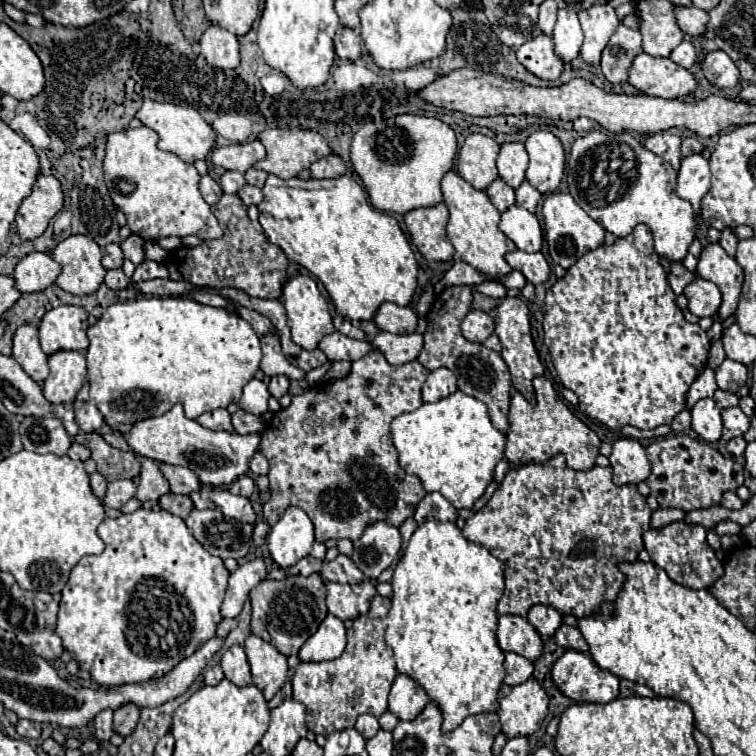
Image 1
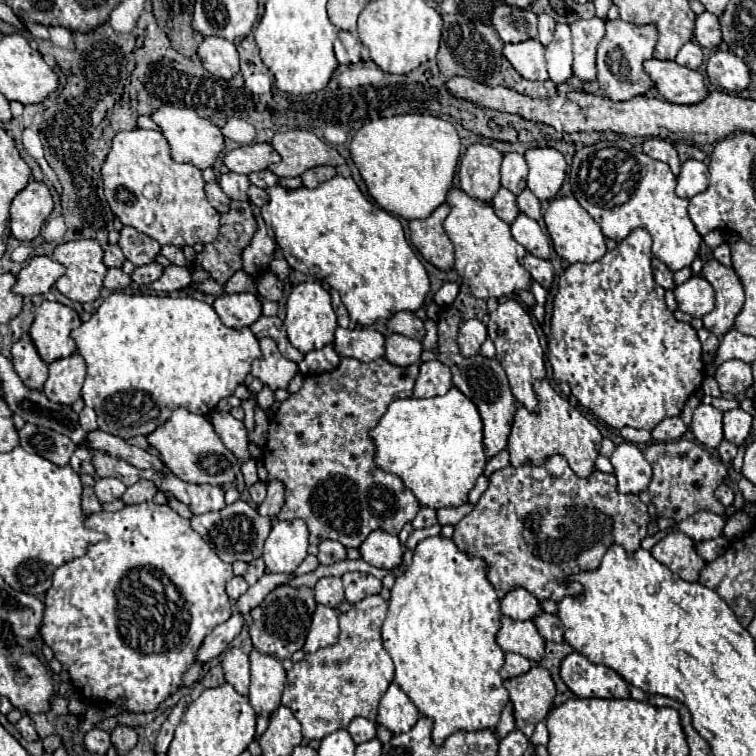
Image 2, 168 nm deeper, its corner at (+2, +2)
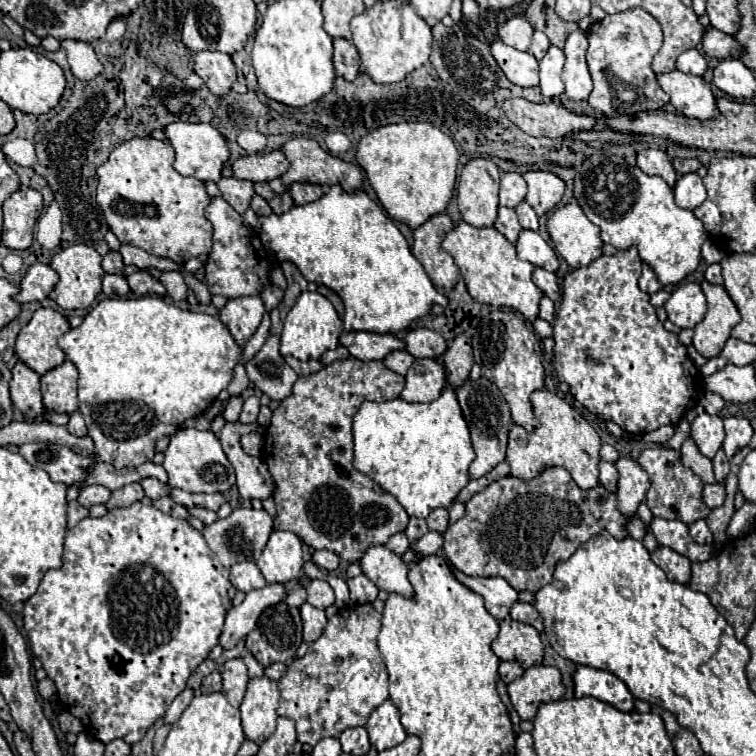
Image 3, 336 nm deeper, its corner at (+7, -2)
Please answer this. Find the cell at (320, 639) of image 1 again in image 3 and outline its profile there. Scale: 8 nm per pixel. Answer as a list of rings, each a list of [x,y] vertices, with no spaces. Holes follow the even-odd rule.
[[[309,603],[301,605],[301,619],[303,619],[303,639],[307,643],[313,643],[325,629],[327,625],[327,617],[325,617],[325,609],[317,609]]]

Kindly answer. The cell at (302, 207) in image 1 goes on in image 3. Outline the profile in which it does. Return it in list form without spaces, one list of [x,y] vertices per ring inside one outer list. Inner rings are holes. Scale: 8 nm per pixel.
[[[333,185],[315,203],[295,205],[283,215],[273,213],[269,217],[261,217],[259,221],[263,225],[259,233],[263,247],[269,249],[277,257],[277,261],[293,261],[307,281],[321,283],[333,289],[343,299],[345,331],[399,333],[405,331],[411,321],[427,315],[433,303],[441,301],[441,293],[425,275],[421,263],[413,257],[403,233],[387,217],[387,213],[363,191],[349,195],[339,185]]]

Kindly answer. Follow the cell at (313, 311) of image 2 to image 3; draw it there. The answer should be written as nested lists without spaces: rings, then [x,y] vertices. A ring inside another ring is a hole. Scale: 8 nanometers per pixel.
[[[303,291],[297,299],[297,303],[291,307],[291,311],[285,317],[283,333],[281,333],[281,353],[291,355],[299,361],[319,359],[325,351],[335,349],[339,343],[339,335],[343,331],[343,321],[339,319],[335,307],[329,299],[325,299],[321,293]]]

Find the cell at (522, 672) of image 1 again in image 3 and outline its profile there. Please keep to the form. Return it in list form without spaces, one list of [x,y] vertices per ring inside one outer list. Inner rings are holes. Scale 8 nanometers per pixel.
[[[501,661],[499,663],[499,677],[505,683],[511,683],[511,681],[515,681],[521,675],[523,675],[523,667],[519,663],[515,663],[515,661]]]

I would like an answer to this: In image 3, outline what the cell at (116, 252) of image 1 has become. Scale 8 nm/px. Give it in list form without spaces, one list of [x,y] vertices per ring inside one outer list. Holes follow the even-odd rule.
[[[109,251],[109,253],[103,257],[103,269],[105,269],[105,273],[121,275],[123,269],[125,269],[121,253],[119,253],[119,251]]]

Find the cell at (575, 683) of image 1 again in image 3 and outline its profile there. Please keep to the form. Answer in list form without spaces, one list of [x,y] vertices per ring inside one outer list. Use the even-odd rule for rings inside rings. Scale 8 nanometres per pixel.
[[[577,667],[575,673],[575,697],[595,697],[599,701],[605,701],[619,711],[631,713],[635,711],[635,697],[627,689],[627,685],[617,679],[609,671],[593,669],[593,667]]]

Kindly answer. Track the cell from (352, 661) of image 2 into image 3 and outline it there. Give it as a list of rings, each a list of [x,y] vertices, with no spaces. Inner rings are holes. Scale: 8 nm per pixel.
[[[371,603],[347,605],[329,619],[323,635],[313,641],[305,657],[291,661],[279,679],[281,701],[277,715],[295,721],[297,741],[315,745],[325,737],[337,737],[349,727],[367,723],[371,711],[387,697],[387,669],[377,647],[381,613]]]

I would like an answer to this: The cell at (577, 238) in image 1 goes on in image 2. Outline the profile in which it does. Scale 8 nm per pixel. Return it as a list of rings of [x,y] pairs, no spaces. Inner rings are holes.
[[[572,195],[552,199],[544,213],[544,223],[546,223],[548,235],[552,237],[554,251],[558,253],[558,257],[562,257],[568,263],[578,263],[578,261],[592,263],[606,253],[606,245],[604,245],[606,237],[602,235],[598,223],[586,213],[586,209]]]

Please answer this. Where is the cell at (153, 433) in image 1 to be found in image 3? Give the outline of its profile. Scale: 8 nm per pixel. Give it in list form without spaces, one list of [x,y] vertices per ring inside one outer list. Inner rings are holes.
[[[183,429],[171,437],[165,451],[163,467],[169,475],[169,485],[189,493],[225,493],[235,483],[235,471],[225,457],[215,433],[199,429]]]

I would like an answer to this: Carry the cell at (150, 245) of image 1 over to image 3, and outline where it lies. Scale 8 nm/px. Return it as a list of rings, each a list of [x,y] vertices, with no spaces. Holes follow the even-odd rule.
[[[165,271],[161,275],[161,283],[165,285],[167,295],[173,301],[183,301],[187,297],[187,285],[185,285],[185,279],[179,271]]]

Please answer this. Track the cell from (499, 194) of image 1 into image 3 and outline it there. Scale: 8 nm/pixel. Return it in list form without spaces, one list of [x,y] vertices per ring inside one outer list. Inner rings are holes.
[[[499,207],[499,215],[497,215],[497,221],[495,221],[495,229],[509,241],[509,243],[517,243],[517,237],[519,237],[519,231],[521,231],[521,225],[517,221],[517,213],[515,209],[509,209],[509,207]]]

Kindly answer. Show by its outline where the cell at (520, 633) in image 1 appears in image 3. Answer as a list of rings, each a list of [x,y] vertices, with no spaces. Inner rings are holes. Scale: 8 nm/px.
[[[503,619],[501,631],[493,641],[493,653],[501,661],[517,661],[523,669],[539,665],[543,659],[541,633],[527,623]]]

